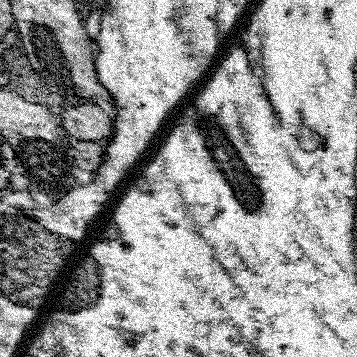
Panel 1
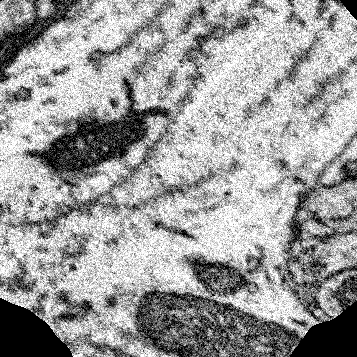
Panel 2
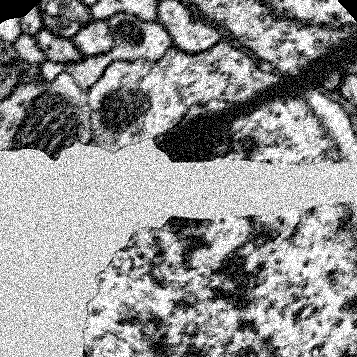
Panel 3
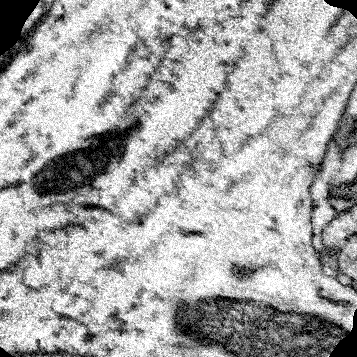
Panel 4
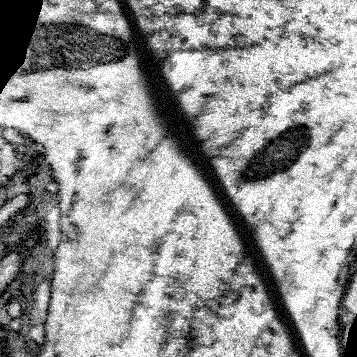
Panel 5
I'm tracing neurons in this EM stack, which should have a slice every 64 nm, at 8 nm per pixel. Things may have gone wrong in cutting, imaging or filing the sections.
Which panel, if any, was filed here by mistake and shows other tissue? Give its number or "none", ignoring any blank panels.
3

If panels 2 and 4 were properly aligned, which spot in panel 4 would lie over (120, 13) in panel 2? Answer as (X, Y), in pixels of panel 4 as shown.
(90, 27)

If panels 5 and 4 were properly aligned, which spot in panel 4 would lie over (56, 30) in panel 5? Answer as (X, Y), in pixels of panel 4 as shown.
(264, 354)

